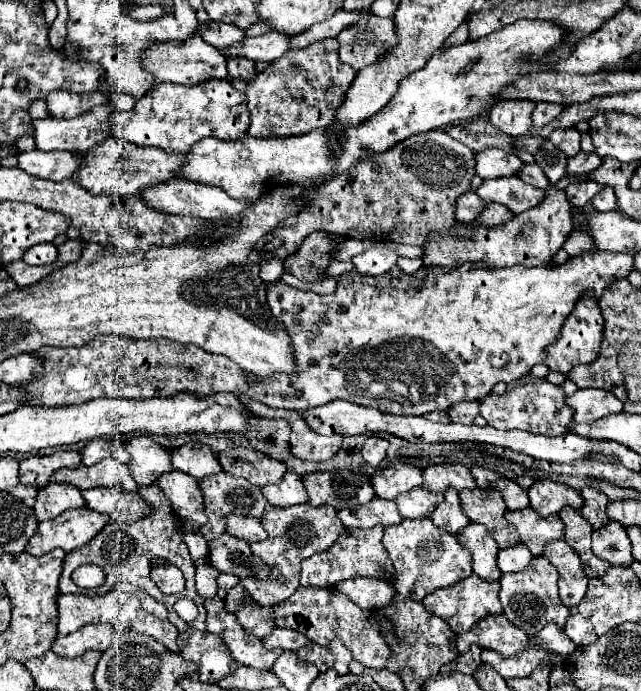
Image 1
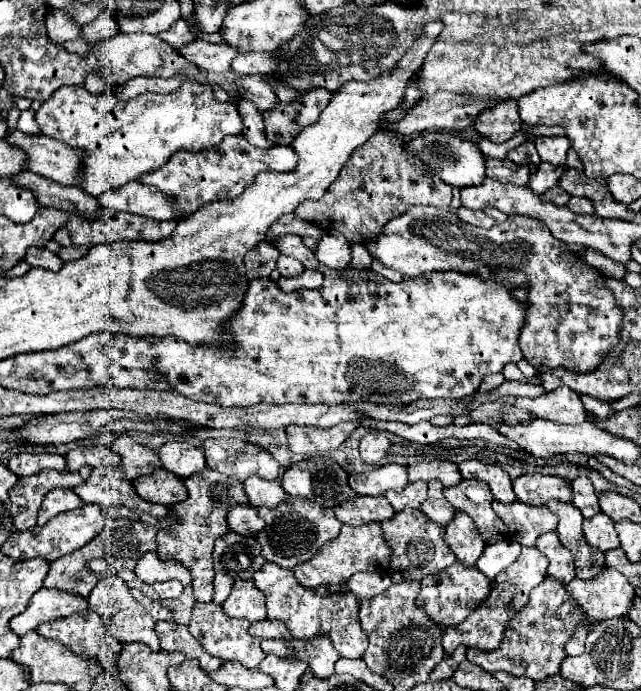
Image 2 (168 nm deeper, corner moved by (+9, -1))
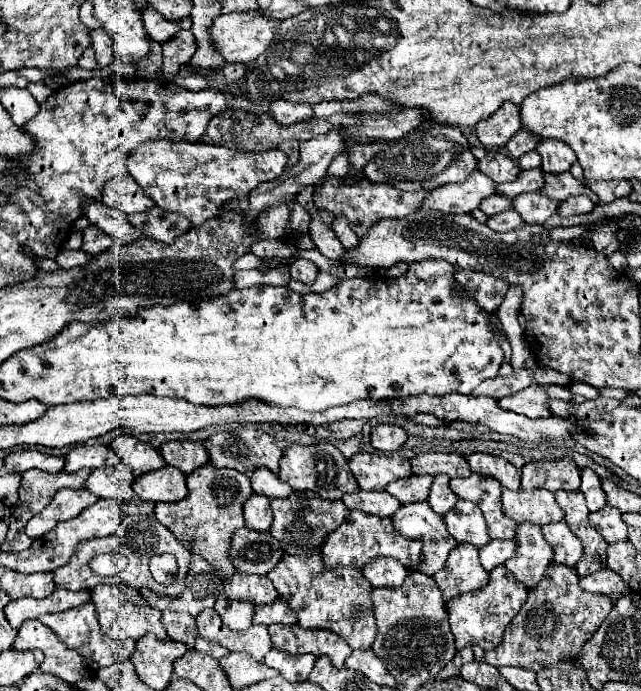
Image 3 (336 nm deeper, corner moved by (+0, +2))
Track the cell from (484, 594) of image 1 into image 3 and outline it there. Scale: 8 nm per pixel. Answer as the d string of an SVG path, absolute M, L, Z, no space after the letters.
M459 543L457 549L449 553L445 567L435 573L433 579L443 593L443 599L451 601L463 593L485 587L489 581L489 573L481 569L481 563L477 561L477 547Z

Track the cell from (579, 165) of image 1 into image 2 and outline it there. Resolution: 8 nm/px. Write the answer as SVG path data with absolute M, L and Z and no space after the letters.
M540 162L538 168L536 168L536 172L530 174L532 180L528 182L528 188L532 188L532 192L536 192L536 194L546 192L548 188L552 188L552 186L558 184L558 180L562 176L562 170L564 170L564 166L556 168L556 166L548 164L548 162Z

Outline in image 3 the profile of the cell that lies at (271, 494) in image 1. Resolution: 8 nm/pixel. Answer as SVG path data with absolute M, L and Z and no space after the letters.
M257 469L251 475L251 487L257 495L265 495L269 499L287 499L293 493L293 489L279 481L275 473L269 473L269 469Z

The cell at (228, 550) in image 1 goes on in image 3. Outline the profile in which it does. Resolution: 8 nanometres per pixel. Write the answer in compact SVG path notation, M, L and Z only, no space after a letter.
M247 527L239 529L233 535L229 547L229 559L239 573L249 575L267 575L283 557L281 545L273 539L271 533L251 531Z

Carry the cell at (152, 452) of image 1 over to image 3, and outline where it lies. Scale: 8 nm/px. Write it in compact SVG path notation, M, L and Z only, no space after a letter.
M119 435L111 443L111 447L117 453L117 457L125 465L129 465L133 469L133 473L137 477L143 475L143 473L147 473L147 471L155 471L155 469L165 467L165 461L163 461L161 453L155 447L139 441L133 435Z

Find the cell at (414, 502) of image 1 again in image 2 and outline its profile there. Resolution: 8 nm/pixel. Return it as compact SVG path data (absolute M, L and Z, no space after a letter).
M412 482L402 492L384 492L384 496L390 502L390 506L396 512L400 512L404 508L420 508L422 502L426 500L426 490L428 490L426 482Z

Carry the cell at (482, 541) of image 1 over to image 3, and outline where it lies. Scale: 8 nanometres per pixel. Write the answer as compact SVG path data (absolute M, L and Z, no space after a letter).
M457 501L457 505L445 515L445 525L447 531L459 543L471 543L475 547L483 547L491 541L483 513L475 503Z

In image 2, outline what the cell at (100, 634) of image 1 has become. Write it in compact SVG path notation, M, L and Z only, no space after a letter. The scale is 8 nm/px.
M92 610L76 612L76 616L42 624L38 632L50 640L62 642L70 652L76 652L78 656L96 660L103 669L116 664L122 648L122 644L114 640L104 628L100 614Z

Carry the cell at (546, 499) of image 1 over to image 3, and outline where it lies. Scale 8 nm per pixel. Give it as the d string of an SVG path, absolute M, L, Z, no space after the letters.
M573 459L559 461L531 461L521 469L521 489L547 489L551 493L563 491L579 491L581 477Z

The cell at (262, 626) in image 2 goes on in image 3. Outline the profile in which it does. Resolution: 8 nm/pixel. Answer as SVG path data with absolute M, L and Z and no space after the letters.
M277 599L273 605L265 605L265 609L255 609L253 623L295 625L297 623L297 613L293 613L287 605L283 605L281 599Z

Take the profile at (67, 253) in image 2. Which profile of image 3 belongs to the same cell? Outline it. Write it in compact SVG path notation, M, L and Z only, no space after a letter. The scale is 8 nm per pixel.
M89 225L89 227L83 231L83 245L81 245L81 249L83 249L85 253L97 255L97 253L109 249L111 243L113 243L113 239L109 237L109 233L101 231L101 229L95 227L95 225Z

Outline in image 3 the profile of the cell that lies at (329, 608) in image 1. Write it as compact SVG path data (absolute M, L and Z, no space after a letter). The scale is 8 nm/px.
M321 551L311 553L309 557L289 557L283 555L281 561L275 565L275 569L267 575L271 583L275 585L279 597L299 615L299 627L301 629L329 629L343 637L353 649L371 649L375 637L377 637L377 625L373 617L373 605L369 601L369 593L373 591L369 581L361 577L361 569L325 569L321 565Z

